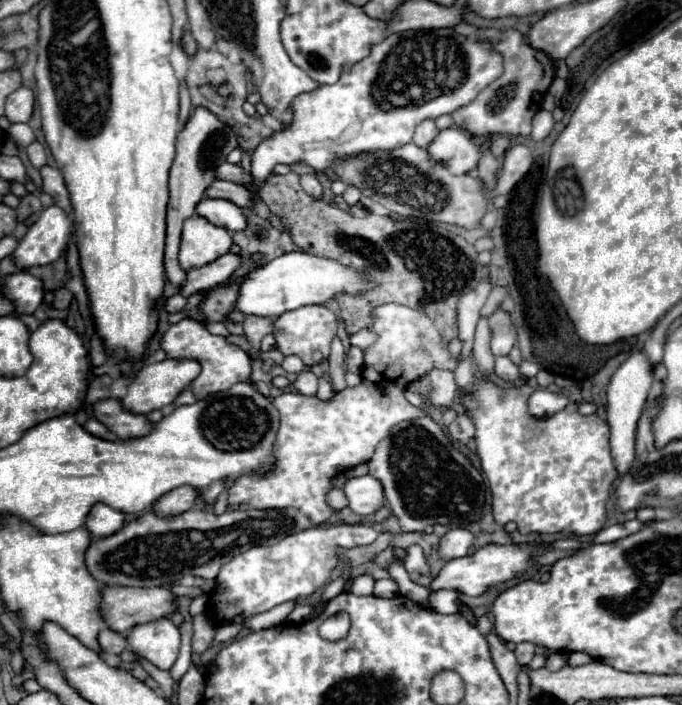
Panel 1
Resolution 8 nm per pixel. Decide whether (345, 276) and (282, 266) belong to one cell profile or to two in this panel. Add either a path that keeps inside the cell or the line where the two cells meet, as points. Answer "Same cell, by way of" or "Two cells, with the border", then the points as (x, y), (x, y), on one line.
Same cell, by way of (314, 278)

